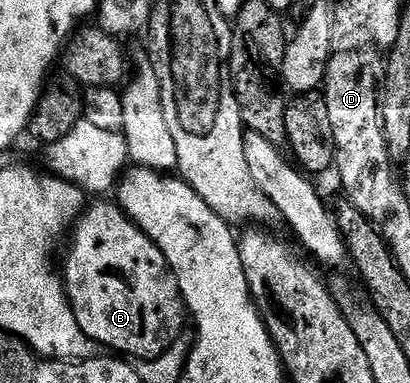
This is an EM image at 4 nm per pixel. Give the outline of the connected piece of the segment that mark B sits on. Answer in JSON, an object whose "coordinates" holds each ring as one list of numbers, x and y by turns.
{"coordinates":[[88,203,83,211,79,213,73,225,73,231,69,236,70,240,71,249,67,252,67,261,64,262,63,268,61,267,61,279,63,281,63,289,67,291,67,300,71,303,71,309,77,318,77,326,81,326,81,330,85,330,85,334,89,339,94,340,96,344,102,346,104,349,110,350,112,353,122,354,124,357,134,358,135,360,154,360,156,356,173,347,176,341,178,341,175,339,178,338,179,331,183,328,183,320,185,324,185,305,183,295,179,289,179,283,173,274,173,270,169,266,169,262,165,258,165,254,161,254,158,246,127,217,126,212,119,207,118,203]]}

